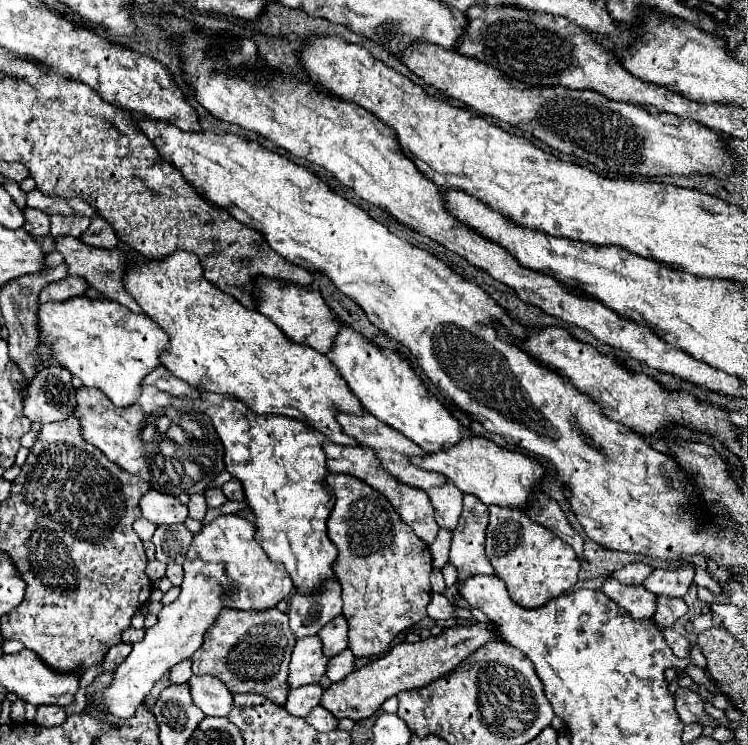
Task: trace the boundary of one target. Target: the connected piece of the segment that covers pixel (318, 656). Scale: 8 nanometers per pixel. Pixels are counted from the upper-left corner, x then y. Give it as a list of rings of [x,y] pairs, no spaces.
[[[304,636],[296,642],[292,660],[290,660],[290,676],[288,684],[290,688],[298,688],[304,684],[320,682],[320,678],[326,674],[328,668],[328,656],[322,652],[320,636]]]

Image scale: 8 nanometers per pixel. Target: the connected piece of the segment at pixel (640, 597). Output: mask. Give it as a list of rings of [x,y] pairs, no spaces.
[[[612,574],[604,580],[602,592],[610,596],[616,604],[626,608],[632,618],[652,618],[654,616],[654,604],[656,596],[648,592],[644,586],[622,586]]]

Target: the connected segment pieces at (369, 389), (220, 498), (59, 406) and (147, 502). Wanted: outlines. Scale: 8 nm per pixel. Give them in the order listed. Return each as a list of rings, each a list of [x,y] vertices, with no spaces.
[[[340,324],[340,332],[336,334],[330,352],[326,352],[326,358],[338,368],[340,376],[370,414],[400,430],[426,452],[448,448],[462,438],[462,426],[458,420],[438,402],[438,398],[432,398],[410,364],[396,352],[374,346],[352,326]]]
[[[208,488],[208,490],[204,492],[204,496],[206,496],[208,508],[220,508],[220,506],[226,502],[226,496],[224,496],[222,488]]]
[[[46,364],[22,394],[24,416],[38,424],[64,420],[74,408],[74,392],[72,374],[62,366]]]
[[[148,490],[140,500],[142,516],[156,526],[172,526],[184,522],[188,508],[174,496],[162,494],[158,490]]]

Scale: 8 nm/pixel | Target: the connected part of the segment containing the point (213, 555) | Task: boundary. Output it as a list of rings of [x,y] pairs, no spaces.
[[[220,514],[194,534],[184,562],[180,596],[160,610],[158,624],[148,628],[144,640],[134,644],[128,658],[114,670],[112,682],[88,698],[86,710],[98,710],[100,714],[112,714],[124,720],[134,716],[152,686],[174,664],[190,658],[202,646],[206,630],[216,622],[224,606],[240,610],[268,610],[294,590],[286,568],[270,562],[254,536],[254,524],[238,514]]]

